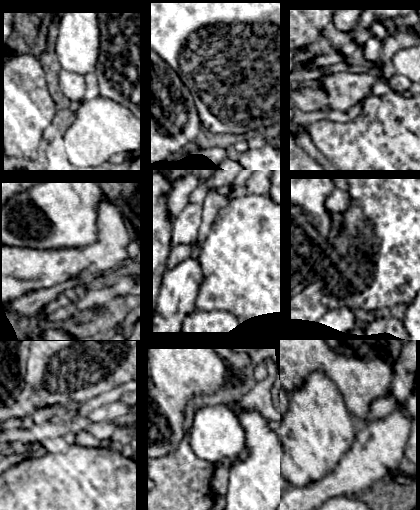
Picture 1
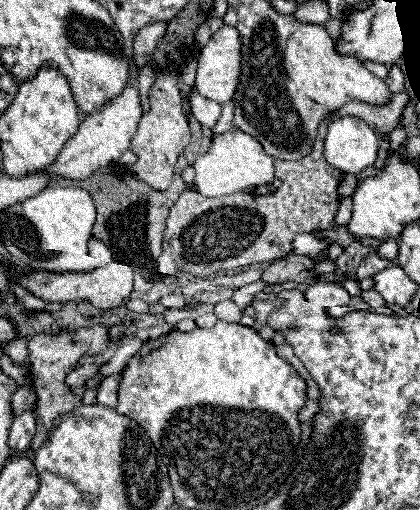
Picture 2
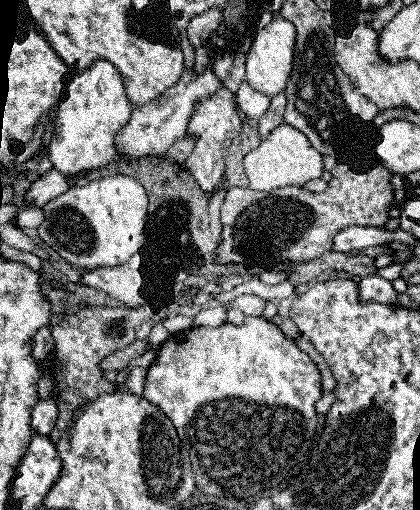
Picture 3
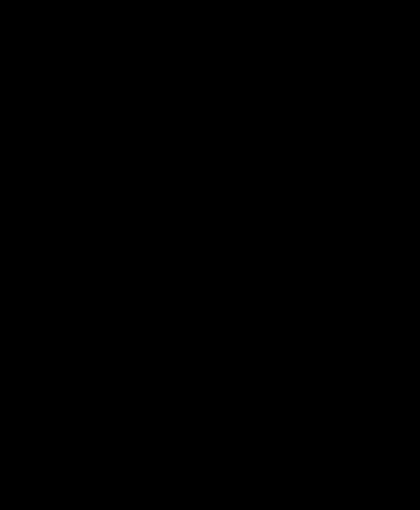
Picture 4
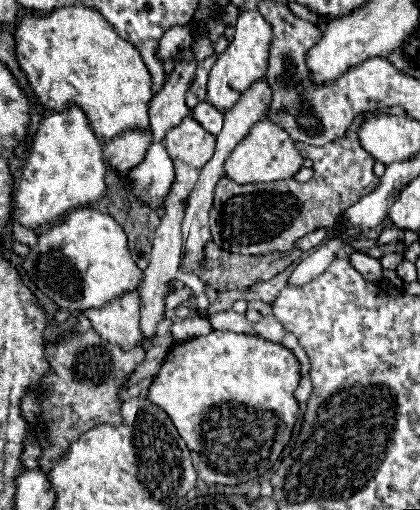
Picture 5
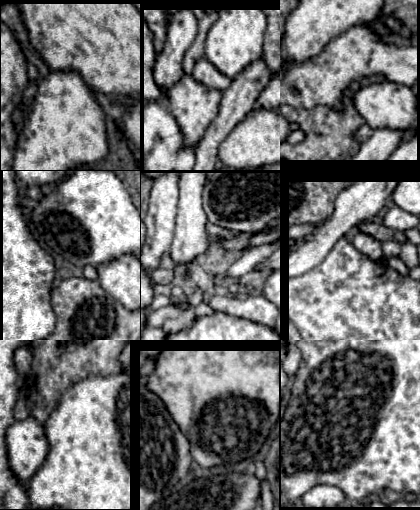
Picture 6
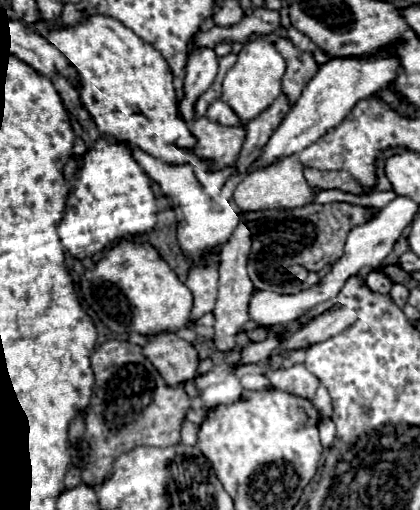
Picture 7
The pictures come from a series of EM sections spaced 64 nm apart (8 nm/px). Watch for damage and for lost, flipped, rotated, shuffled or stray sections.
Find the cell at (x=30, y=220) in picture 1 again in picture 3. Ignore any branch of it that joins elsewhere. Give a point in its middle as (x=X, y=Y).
(x=102, y=225)

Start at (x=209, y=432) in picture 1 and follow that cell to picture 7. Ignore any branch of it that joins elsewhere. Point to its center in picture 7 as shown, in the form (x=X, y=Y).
(x=419, y=177)

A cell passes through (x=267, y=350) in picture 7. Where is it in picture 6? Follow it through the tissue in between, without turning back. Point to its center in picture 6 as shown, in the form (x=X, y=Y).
(x=243, y=267)

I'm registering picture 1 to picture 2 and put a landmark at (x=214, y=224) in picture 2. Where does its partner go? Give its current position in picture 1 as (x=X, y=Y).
(x=80, y=352)

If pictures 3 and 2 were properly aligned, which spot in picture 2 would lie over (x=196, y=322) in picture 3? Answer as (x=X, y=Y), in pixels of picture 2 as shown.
(x=172, y=331)

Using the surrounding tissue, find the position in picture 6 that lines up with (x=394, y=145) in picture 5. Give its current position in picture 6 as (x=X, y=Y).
(x=380, y=109)

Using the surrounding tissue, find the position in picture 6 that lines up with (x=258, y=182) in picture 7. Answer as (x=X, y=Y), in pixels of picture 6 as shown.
(x=242, y=139)

